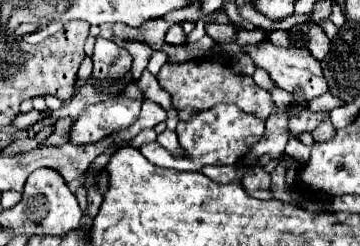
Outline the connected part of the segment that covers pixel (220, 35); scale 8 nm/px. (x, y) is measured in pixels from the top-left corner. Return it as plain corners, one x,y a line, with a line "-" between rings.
211,23
211,25
207,25
207,33
209,33
218,44
231,42
235,38
236,32
236,27
230,23

